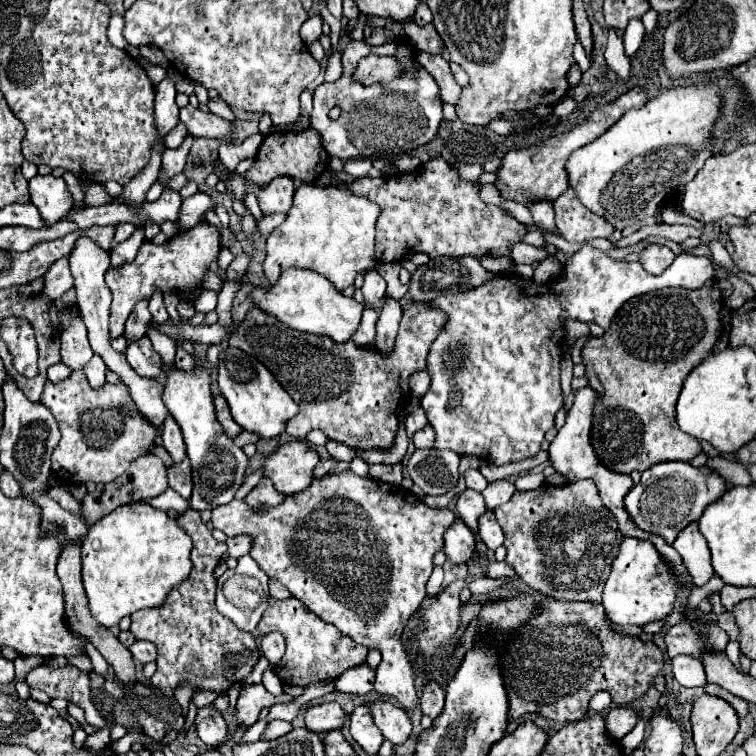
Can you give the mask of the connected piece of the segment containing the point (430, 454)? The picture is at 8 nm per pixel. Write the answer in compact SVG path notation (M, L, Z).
M416 450L406 470L416 486L422 488L424 494L440 496L450 492L458 484L458 464L460 456L448 450Z

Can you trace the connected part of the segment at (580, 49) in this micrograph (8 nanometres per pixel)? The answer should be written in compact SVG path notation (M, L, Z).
M580 40L574 44L574 58L576 58L576 62L580 64L582 72L584 72L584 70L588 70L588 66L590 66L590 60L588 60L588 56L586 56L586 50L584 50L584 46L582 46L582 42L580 42Z

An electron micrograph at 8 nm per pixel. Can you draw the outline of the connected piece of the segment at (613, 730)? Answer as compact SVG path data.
M616 706L606 716L606 732L608 732L610 738L620 740L636 726L636 722L638 722L638 716L632 708Z

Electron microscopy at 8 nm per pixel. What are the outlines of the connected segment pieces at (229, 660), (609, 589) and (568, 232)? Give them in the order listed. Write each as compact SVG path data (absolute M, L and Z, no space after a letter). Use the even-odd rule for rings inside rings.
M188 508L186 512L178 514L176 524L194 540L194 550L192 550L192 574L188 576L188 580L180 586L176 586L166 604L154 610L138 610L132 614L132 626L130 632L136 636L136 640L148 640L152 644L156 644L158 648L158 670L154 672L154 676L150 678L150 686L154 690L158 690L162 696L174 696L176 686L178 684L190 684L196 690L212 690L216 694L224 694L228 692L230 686L234 684L242 684L246 676L250 676L252 668L256 666L258 658L260 658L260 650L256 646L256 640L250 632L240 632L240 628L236 628L236 624L232 624L226 616L220 616L214 598L216 598L216 576L214 576L214 568L220 562L222 554L226 552L226 544L218 542L212 532L206 528L206 524L202 524L200 520L200 512L194 508Z
M624 538L604 586L602 606L614 624L646 626L654 620L664 620L672 612L680 590L682 586L676 582L672 566L660 556L650 540Z
M570 188L554 202L554 210L558 232L568 242L584 244L594 238L610 238L614 234L614 228L606 220L584 208Z

